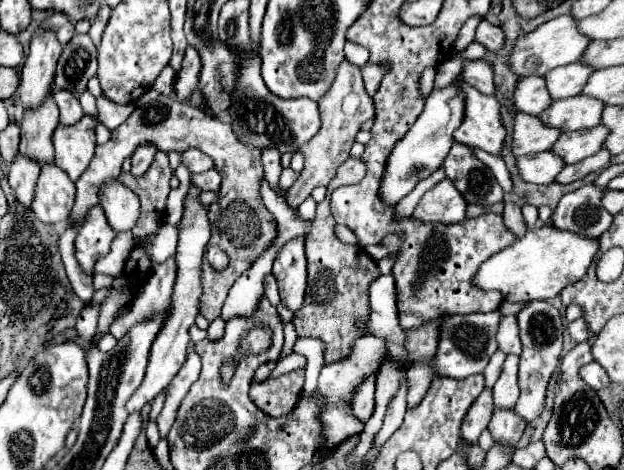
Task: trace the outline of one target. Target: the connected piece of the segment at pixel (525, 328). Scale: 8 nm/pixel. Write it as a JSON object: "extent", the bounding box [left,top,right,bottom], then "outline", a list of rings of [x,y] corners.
{"extent":[514,300,562,420],"outline":[[[530,300],[526,306],[518,312],[518,328],[520,328],[520,340],[522,340],[522,354],[520,354],[520,398],[514,406],[516,414],[520,414],[524,420],[534,420],[544,410],[544,398],[546,398],[546,384],[552,376],[552,372],[558,366],[560,352],[562,352],[562,318],[560,312],[548,304]]]}

